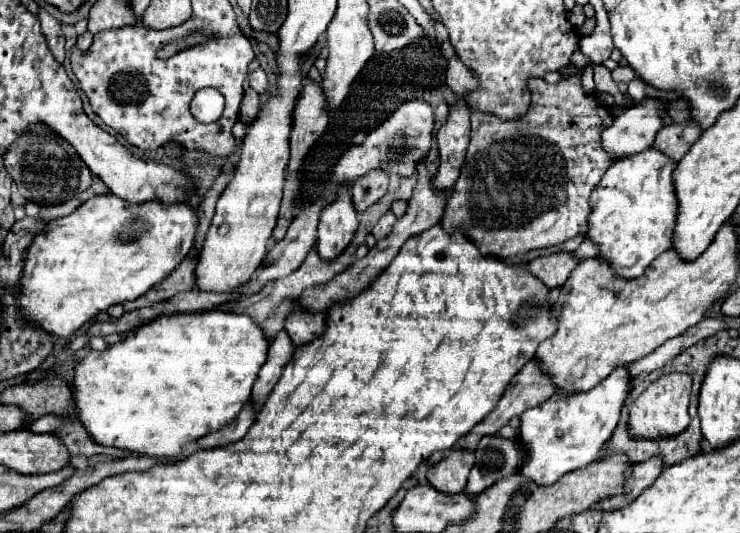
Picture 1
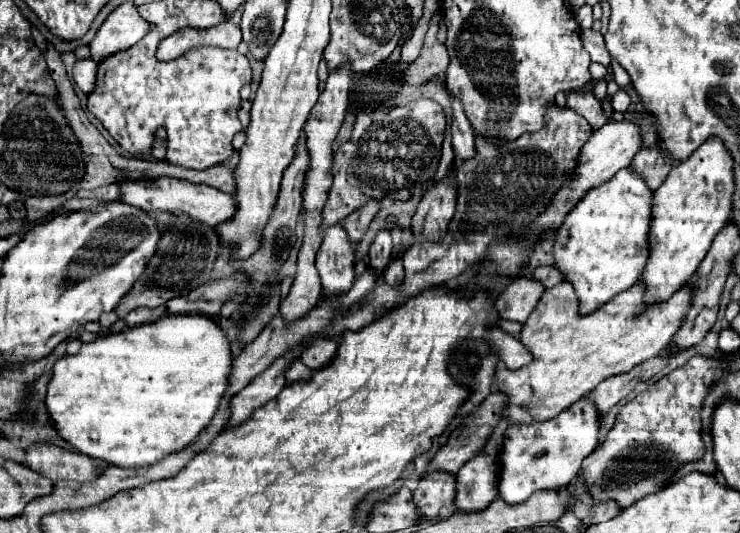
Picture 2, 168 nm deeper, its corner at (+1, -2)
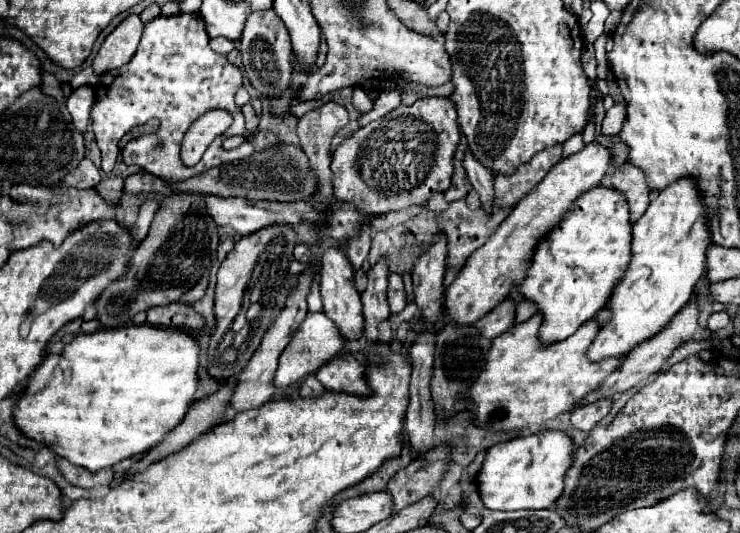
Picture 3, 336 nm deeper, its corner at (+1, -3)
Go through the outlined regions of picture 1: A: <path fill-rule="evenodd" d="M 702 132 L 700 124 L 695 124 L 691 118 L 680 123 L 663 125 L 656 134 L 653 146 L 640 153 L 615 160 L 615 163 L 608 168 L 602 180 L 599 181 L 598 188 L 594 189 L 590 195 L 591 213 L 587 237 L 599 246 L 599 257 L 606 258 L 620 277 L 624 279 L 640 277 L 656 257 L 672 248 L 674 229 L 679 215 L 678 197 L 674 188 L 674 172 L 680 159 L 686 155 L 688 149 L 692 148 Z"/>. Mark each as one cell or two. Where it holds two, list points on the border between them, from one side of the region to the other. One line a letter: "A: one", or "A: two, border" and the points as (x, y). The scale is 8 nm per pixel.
A: two, border (653, 146), (666, 153), (678, 161)

